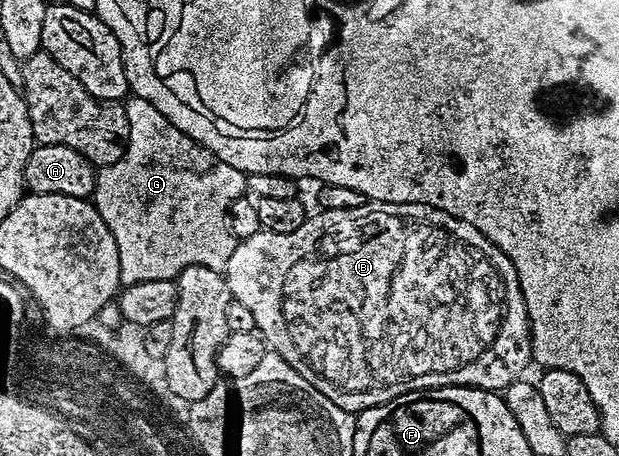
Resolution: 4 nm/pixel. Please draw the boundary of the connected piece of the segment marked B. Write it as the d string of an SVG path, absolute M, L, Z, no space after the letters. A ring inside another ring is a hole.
M367 202L355 208L344 208L344 209L328 209L326 211L318 210L314 216L313 214L307 215L306 221L301 224L296 230L292 230L292 234L272 234L271 232L264 232L261 230L254 230L254 233L251 234L247 240L239 239L235 243L234 249L232 250L232 258L228 258L224 269L224 275L226 278L226 289L230 291L231 297L240 302L240 306L248 306L249 313L252 314L254 319L254 327L263 337L269 338L271 336L274 339L274 344L272 344L273 351L278 352L279 358L283 359L286 364L288 364L292 370L296 372L307 385L323 401L335 404L338 408L343 408L346 412L351 412L351 414L357 414L362 411L363 408L371 408L377 404L383 404L384 401L390 399L391 396L402 396L405 392L417 392L419 389L424 388L449 388L451 386L461 386L463 388L483 388L486 392L498 392L499 390L504 390L512 382L523 379L526 367L531 367L532 364L532 353L530 350L530 319L528 318L528 310L526 309L526 303L524 302L523 291L520 290L519 276L516 274L516 268L512 265L511 259L508 258L504 250L500 250L500 246L496 246L491 240L484 234L480 233L480 230L477 230L476 227L472 226L471 223L464 222L463 219L456 218L455 215L448 214L447 211L442 211L436 206L428 206L427 204L379 204L377 202ZM304 262L324 262L324 268L322 268L322 294L320 294L320 300L312 300L312 306L314 306L314 320L312 322L314 326L294 326L292 327L291 321L290 324L285 320L286 308L290 304L290 295L286 292L286 272L292 270L294 266L298 264L304 264Z

